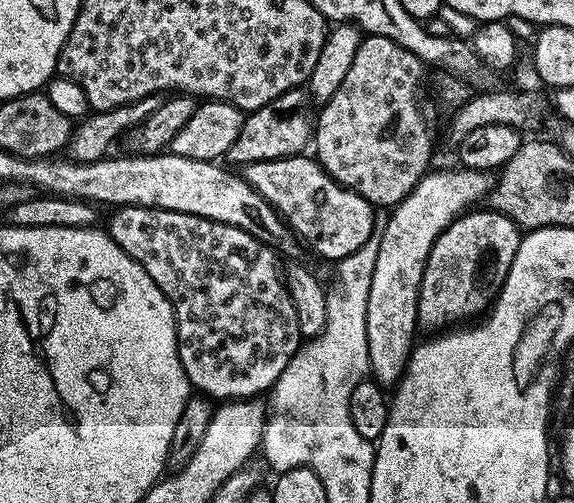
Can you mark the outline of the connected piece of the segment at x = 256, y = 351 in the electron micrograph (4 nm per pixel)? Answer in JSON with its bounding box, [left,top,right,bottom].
[106,205,302,403]

